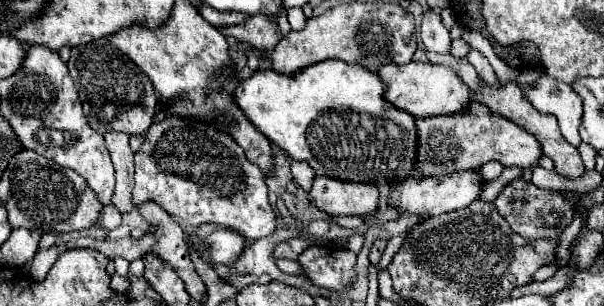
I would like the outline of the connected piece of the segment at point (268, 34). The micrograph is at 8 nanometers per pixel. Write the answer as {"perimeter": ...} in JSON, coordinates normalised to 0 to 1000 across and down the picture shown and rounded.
{"perimeter":[[[412,56],[402,82],[389,82],[389,88],[366,88],[363,95],[373,121],[389,121],[399,141],[412,141],[422,167],[452,167],[455,147],[465,134],[465,108],[462,88],[452,88],[452,75],[445,75],[445,62],[419,62]]]}

